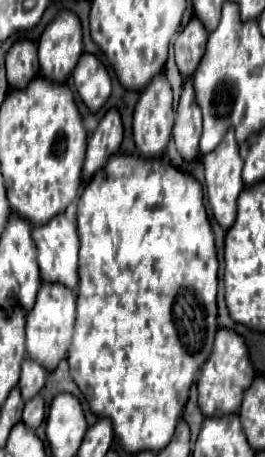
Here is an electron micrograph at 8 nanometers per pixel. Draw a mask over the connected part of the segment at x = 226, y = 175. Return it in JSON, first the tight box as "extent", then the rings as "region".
{"extent":[202,130,244,230],"region":[[[232,130],[226,134],[224,142],[212,154],[202,156],[202,162],[206,170],[208,204],[212,208],[214,220],[228,230],[236,220],[236,200],[244,190],[244,162],[238,154],[238,144],[232,136]]]}

